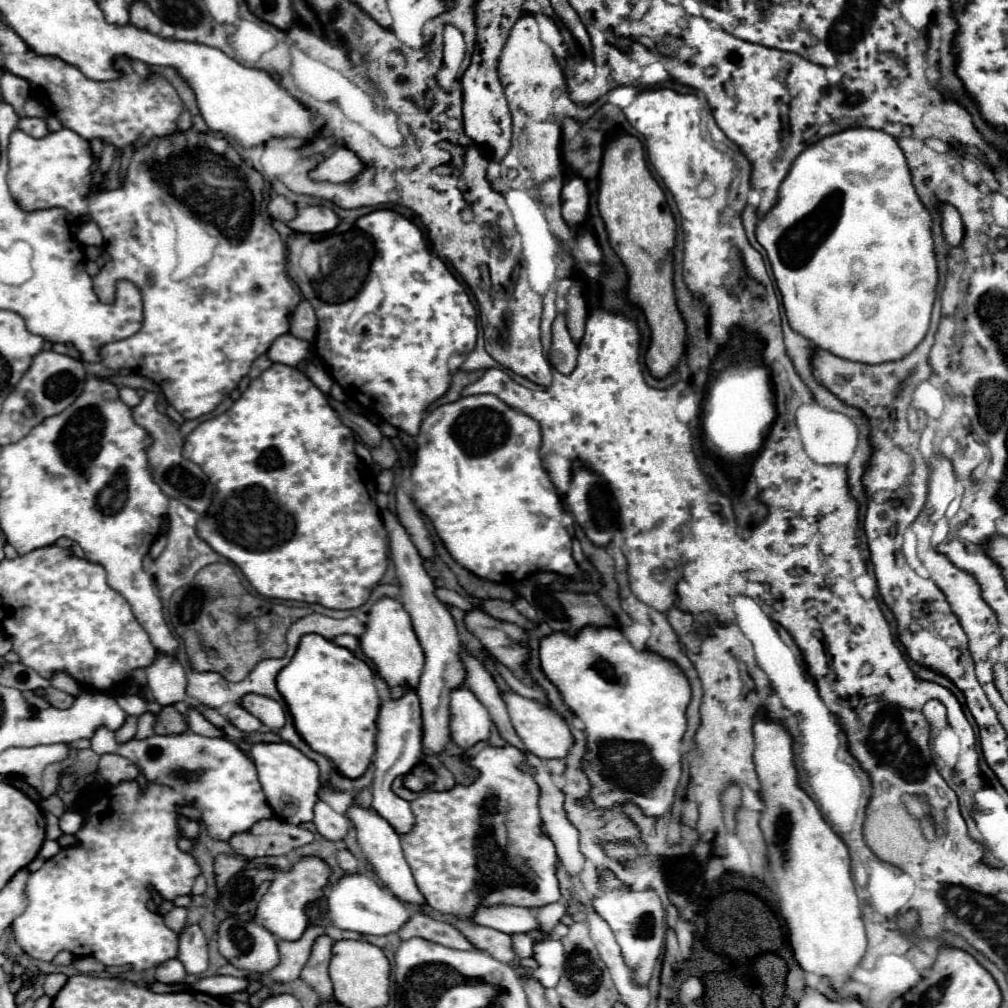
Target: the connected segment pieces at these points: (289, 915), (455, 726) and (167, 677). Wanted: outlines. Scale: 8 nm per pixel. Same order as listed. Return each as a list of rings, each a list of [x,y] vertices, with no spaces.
[[[304,856],[290,870],[276,870],[272,884],[268,886],[266,894],[258,904],[256,922],[264,924],[272,934],[280,936],[282,940],[298,940],[310,924],[306,908],[324,896],[330,876],[332,876],[330,866],[318,856]]]
[[[466,686],[452,688],[450,692],[450,730],[452,740],[460,748],[470,748],[478,740],[490,736],[490,714],[486,706]]]
[[[164,652],[156,654],[154,662],[146,668],[146,678],[148,690],[158,704],[166,706],[184,700],[186,696],[184,668],[178,664],[178,660],[170,658],[168,654]]]

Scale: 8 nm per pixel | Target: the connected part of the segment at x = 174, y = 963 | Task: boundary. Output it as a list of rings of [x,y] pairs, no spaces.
[[[166,960],[156,968],[156,980],[164,984],[180,984],[182,978],[186,976],[186,970],[180,960]]]

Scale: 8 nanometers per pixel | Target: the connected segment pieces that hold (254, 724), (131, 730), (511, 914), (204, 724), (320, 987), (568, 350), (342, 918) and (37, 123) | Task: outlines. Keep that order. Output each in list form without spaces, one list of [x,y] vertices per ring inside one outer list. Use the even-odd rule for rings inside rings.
[[[234,706],[226,718],[242,732],[256,732],[262,728],[262,722],[256,716],[252,716],[248,710],[244,710],[242,706]]]
[[[130,716],[130,720],[126,720],[126,724],[116,732],[116,740],[122,744],[122,742],[132,740],[134,734],[136,734],[136,718]]]
[[[482,908],[478,916],[474,916],[480,926],[488,926],[506,934],[518,934],[518,932],[530,932],[540,928],[536,920],[536,912],[530,908]]]
[[[190,706],[188,714],[184,716],[186,720],[186,726],[188,726],[188,732],[196,732],[196,734],[202,734],[202,736],[208,736],[208,738],[224,738],[224,732],[222,728],[216,728],[198,708]]]
[[[320,936],[312,948],[312,956],[310,956],[308,964],[304,966],[304,970],[300,974],[300,978],[304,982],[308,982],[322,1000],[328,1000],[328,1002],[336,1002],[334,990],[332,990],[332,980],[328,976],[332,944],[334,944],[334,940],[330,936]]]
[[[558,314],[558,318],[554,320],[554,326],[552,326],[552,348],[548,354],[550,364],[562,374],[570,374],[574,370],[576,356],[578,356],[578,348],[568,334],[564,314]]]
[[[352,874],[336,882],[336,886],[328,890],[326,900],[328,900],[330,922],[332,926],[340,930],[354,930],[354,932],[360,932],[366,928],[394,928],[396,930],[396,922],[410,920],[410,912],[404,908],[404,904],[398,904],[398,900],[394,900],[394,896],[386,892],[386,888],[378,886],[372,878],[362,876],[362,874]]]
[[[22,116],[18,122],[18,128],[30,136],[46,136],[48,128],[46,128],[46,120],[44,118],[28,118]]]

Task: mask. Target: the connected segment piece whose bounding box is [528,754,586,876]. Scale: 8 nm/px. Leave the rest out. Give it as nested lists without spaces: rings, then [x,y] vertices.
[[[528,754],[528,764],[532,766],[534,778],[538,780],[542,788],[540,814],[542,814],[544,826],[548,830],[550,840],[556,846],[558,858],[564,864],[566,872],[570,876],[580,876],[586,864],[586,858],[580,852],[580,844],[578,844],[580,834],[564,812],[564,792],[556,786],[552,774],[540,762],[542,762],[540,758],[536,758],[534,754]]]

